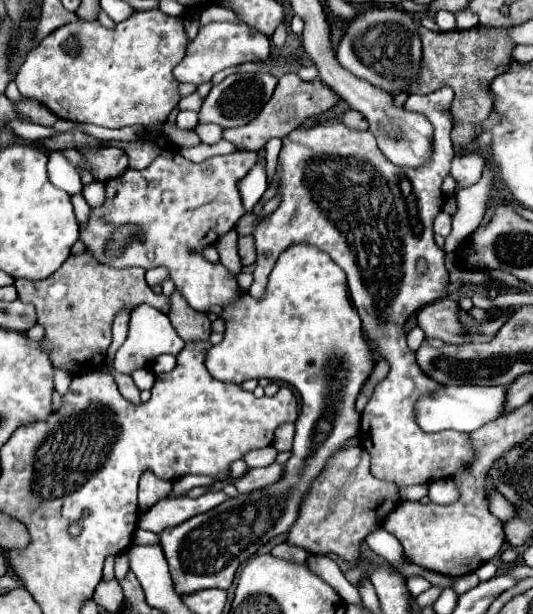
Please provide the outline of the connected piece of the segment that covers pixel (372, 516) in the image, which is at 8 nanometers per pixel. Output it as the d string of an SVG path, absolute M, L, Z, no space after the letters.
M361 447L337 451L321 475L307 491L297 521L287 533L287 541L299 545L315 555L337 553L355 563L359 559L359 545L373 533L389 513L401 503L399 489L393 483L381 483L369 475L369 455Z

